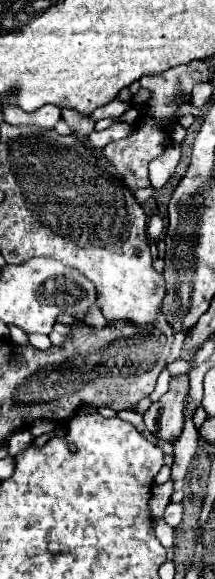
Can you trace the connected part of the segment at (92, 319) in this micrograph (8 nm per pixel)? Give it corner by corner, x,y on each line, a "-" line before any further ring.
93,305
93,309
89,309
87,317
85,317
85,325
91,325
91,327
105,327
107,325
107,319
103,317
103,313
99,311
97,305

